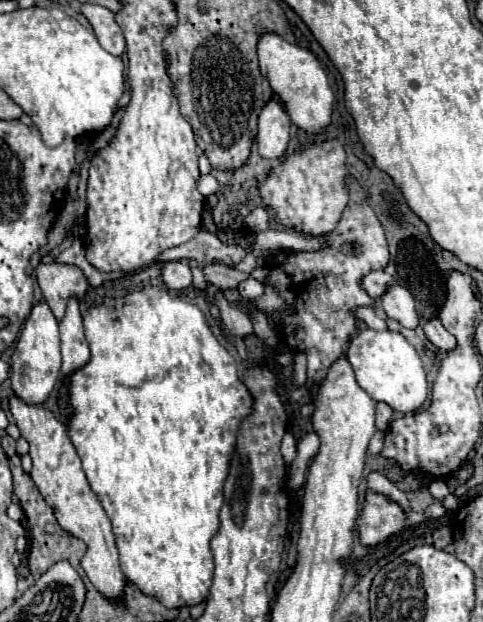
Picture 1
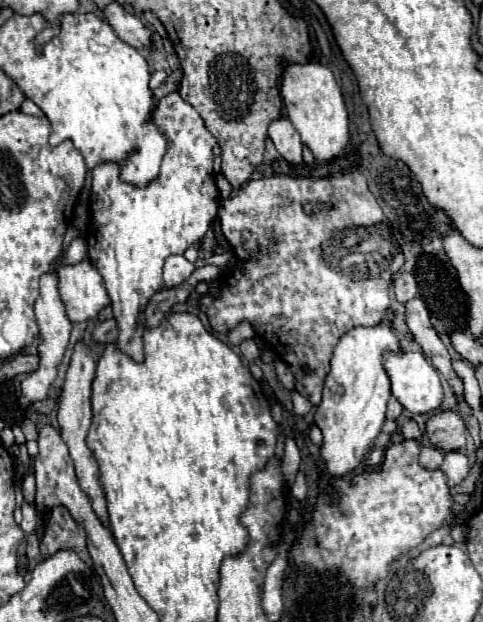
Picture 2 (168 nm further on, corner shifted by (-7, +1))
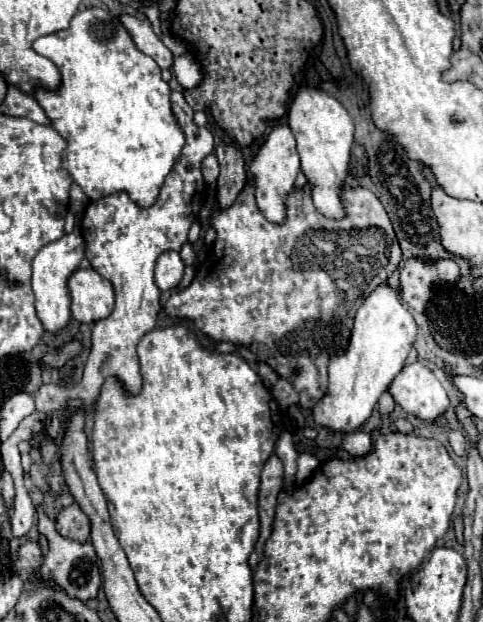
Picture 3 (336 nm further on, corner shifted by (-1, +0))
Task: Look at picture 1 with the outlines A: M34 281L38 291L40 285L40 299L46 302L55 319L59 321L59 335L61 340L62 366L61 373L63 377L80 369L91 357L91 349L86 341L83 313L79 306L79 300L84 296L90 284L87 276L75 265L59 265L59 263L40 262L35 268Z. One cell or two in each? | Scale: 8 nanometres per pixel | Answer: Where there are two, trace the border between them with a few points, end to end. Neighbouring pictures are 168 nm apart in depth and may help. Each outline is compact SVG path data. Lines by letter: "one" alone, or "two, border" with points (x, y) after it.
A: two, border (79, 299), (73, 295), (69, 298), (59, 322)

